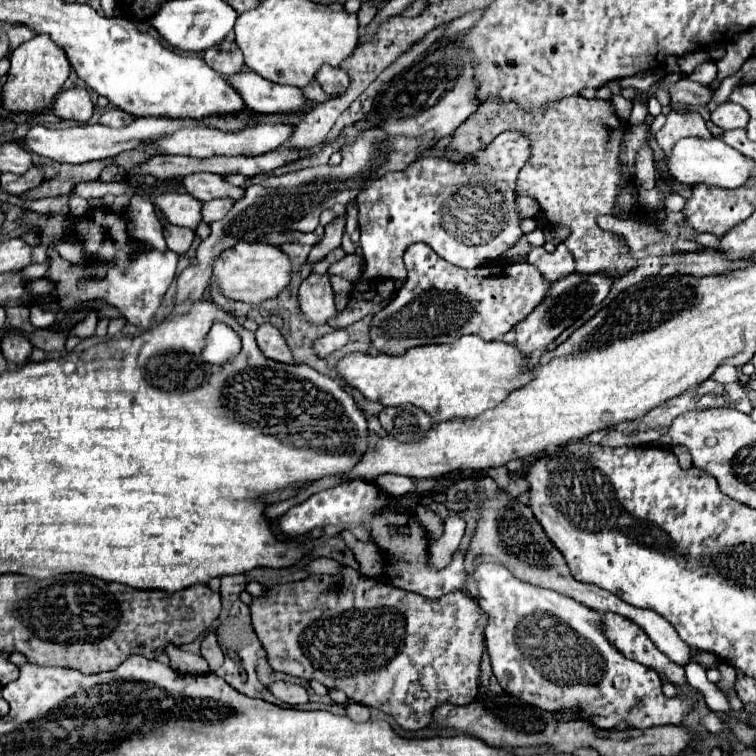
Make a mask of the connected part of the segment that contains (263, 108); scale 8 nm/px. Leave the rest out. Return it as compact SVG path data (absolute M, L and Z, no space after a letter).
M235 73L229 81L255 113L297 113L307 105L307 97L299 87L277 85L257 73Z

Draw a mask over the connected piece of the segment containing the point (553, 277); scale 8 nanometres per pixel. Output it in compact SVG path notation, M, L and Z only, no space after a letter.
M563 243L557 245L555 253L547 253L543 247L537 247L527 255L527 261L535 265L547 281L557 281L561 275L569 275L575 269L573 257Z

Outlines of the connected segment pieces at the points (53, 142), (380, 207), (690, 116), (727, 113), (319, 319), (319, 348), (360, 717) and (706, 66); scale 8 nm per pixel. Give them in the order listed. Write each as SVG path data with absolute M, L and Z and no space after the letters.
M237 113L237 117L215 117L215 121L171 121L161 117L147 117L147 119L135 119L131 125L121 129L111 129L105 125L75 125L75 127L63 127L63 129L49 129L45 125L35 125L27 131L23 143L29 147L29 151L51 159L59 163L87 163L93 159L109 159L119 155L121 151L135 149L135 141L143 141L145 137L157 137L159 133L171 133L171 129L179 129L183 125L215 125L219 129L245 129L249 127L249 121Z
M505 131L501 133L485 151L479 153L479 161L469 161L455 165L443 157L427 157L411 163L403 171L393 171L373 181L371 187L357 195L359 205L359 229L361 229L361 249L363 249L363 279L401 279L405 281L407 269L403 265L403 253L409 245L425 241L439 257L465 269L479 267L487 261L497 259L503 251L519 241L523 235L519 229L519 217L515 211L515 179L519 169L525 165L529 155L529 141L521 133Z
M671 111L667 115L667 123L663 125L661 131L657 131L657 143L665 157L671 153L673 145L683 139L683 137L699 137L699 139L713 139L711 131L707 129L703 117L697 111L687 111L687 113L677 113Z
M725 101L711 113L711 121L721 129L739 129L747 127L749 113L741 105Z
M309 275L299 287L299 313L313 325L327 325L337 315L327 275Z
M329 333L329 335L315 341L315 351L319 357L325 357L325 355L341 349L347 341L349 341L347 333Z
M351 703L351 705L347 705L345 709L347 709L349 719L351 719L351 721L357 721L357 723L369 721L369 717L371 717L369 707L363 707L363 705L359 705L359 703Z
M703 63L699 65L691 75L689 75L691 81L697 81L701 85L713 85L717 81L717 67L715 63Z

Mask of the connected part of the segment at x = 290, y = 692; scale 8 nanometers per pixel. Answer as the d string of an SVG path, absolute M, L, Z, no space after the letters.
M273 681L267 689L269 689L279 701L289 703L289 705L301 705L301 703L307 703L307 701L309 701L307 691L305 691L301 685L295 685L295 683Z

